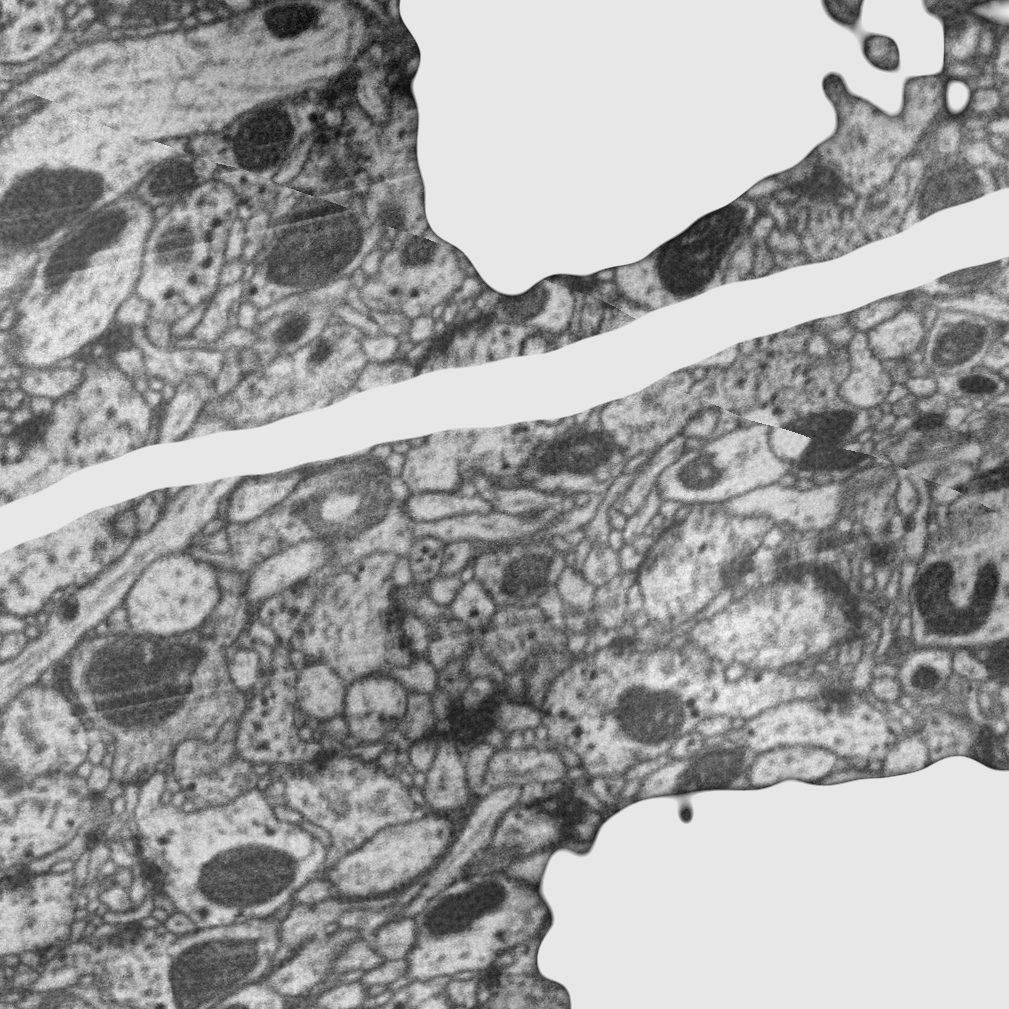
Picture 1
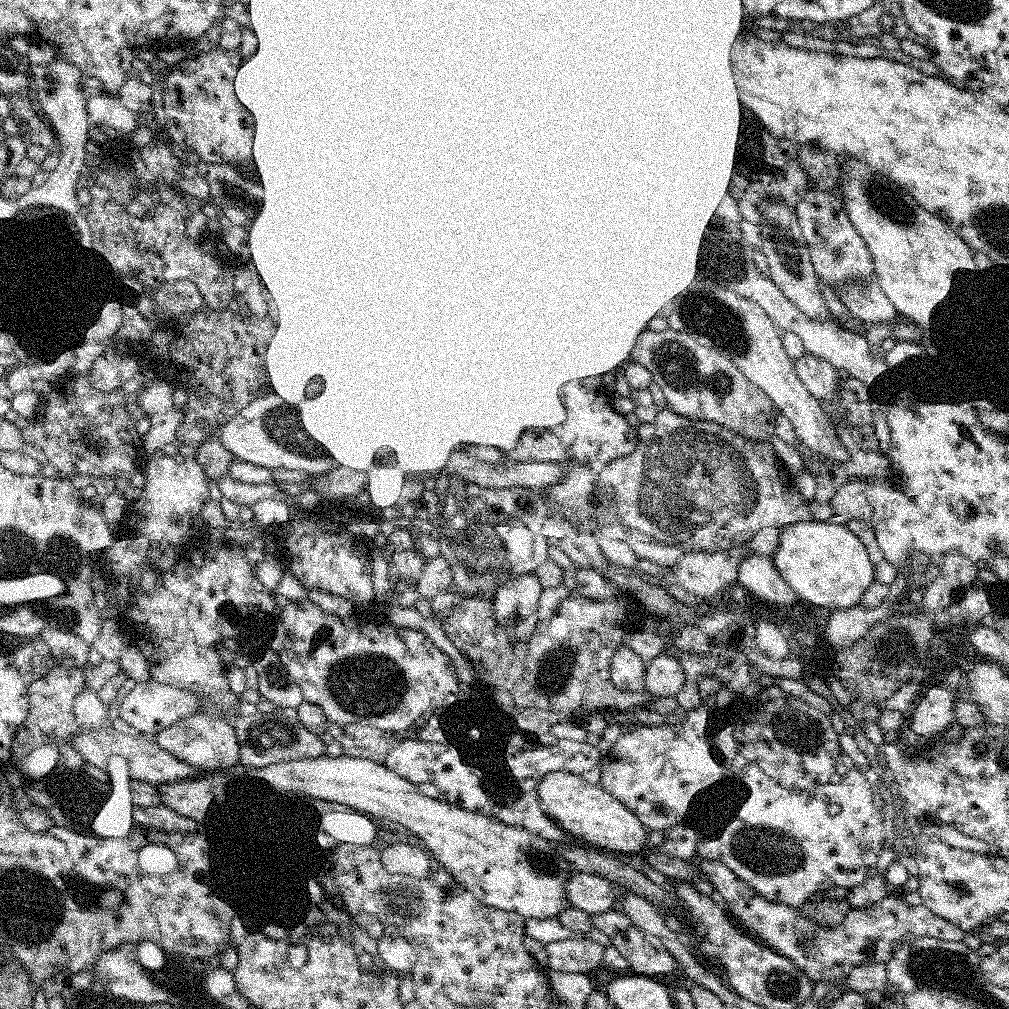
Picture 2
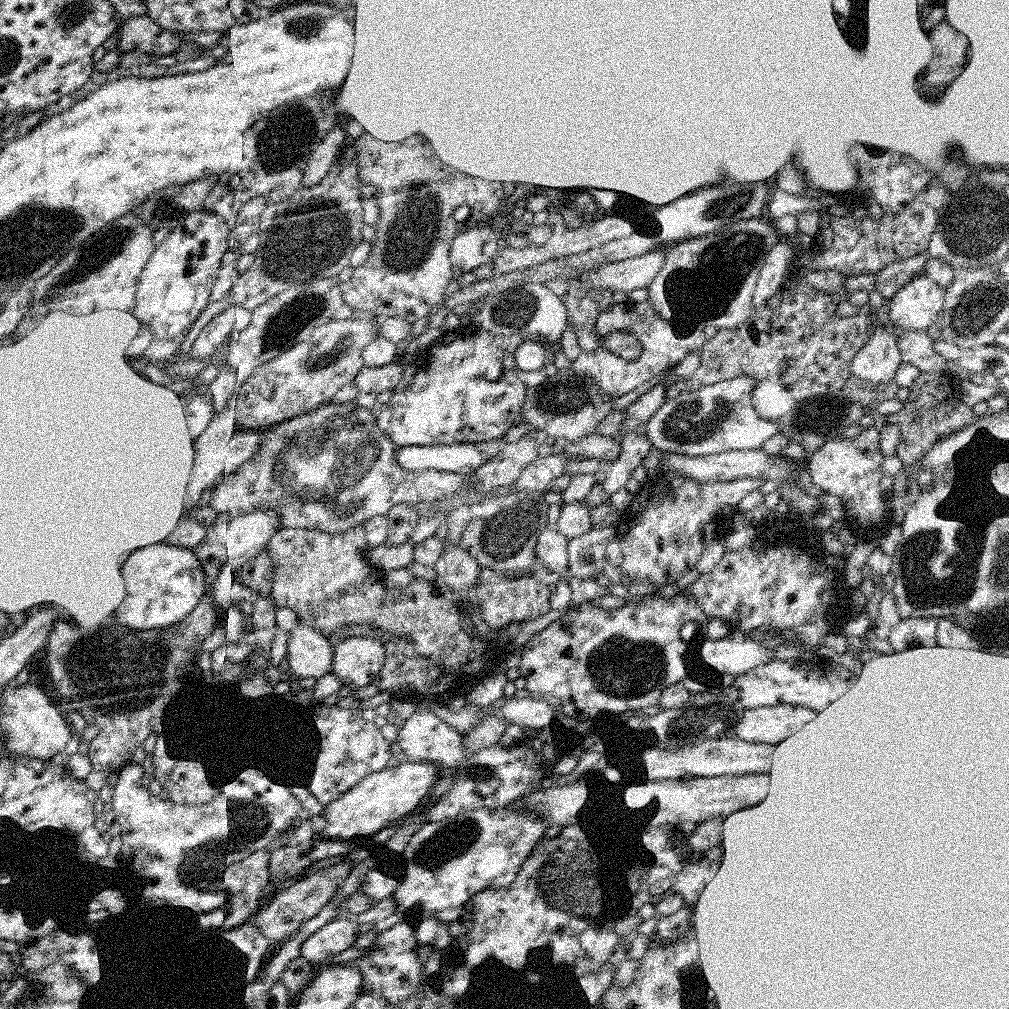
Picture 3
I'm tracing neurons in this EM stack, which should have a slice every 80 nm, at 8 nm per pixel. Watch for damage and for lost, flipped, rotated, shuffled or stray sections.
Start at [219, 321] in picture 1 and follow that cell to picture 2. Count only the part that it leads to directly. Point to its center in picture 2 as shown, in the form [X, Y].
[790, 270]

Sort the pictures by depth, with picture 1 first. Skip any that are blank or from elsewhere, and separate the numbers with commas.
1, 3, 2

